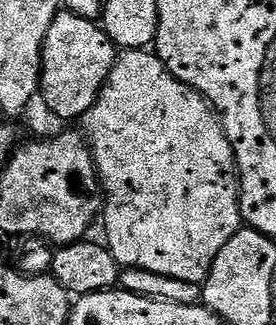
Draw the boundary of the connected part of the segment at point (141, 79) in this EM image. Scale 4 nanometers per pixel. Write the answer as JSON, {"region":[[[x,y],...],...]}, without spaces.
{"region":[[[146,48],[122,50],[96,104],[84,116],[85,122],[84,134],[104,195],[104,242],[119,267],[205,283],[220,248],[243,225],[238,207],[238,163],[214,107],[172,76],[157,53]]]}

